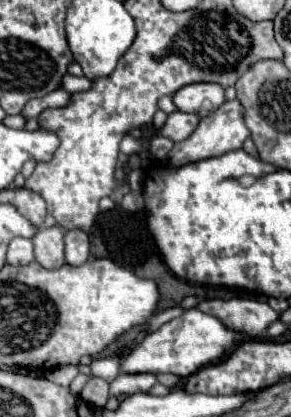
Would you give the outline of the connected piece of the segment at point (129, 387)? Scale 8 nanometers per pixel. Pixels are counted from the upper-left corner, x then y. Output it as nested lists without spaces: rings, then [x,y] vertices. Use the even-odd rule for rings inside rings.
[[[124,372],[110,384],[110,396],[148,392],[154,384],[156,384],[154,374],[126,374]]]

